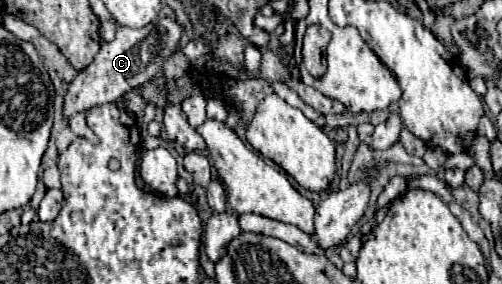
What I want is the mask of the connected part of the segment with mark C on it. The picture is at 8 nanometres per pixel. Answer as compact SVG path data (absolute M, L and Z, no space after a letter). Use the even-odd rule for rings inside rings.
M160 18L138 30L120 26L116 30L116 38L110 44L102 44L90 66L84 68L68 86L68 92L64 96L64 118L70 118L72 112L78 112L78 106L86 110L104 102L116 102L130 88L154 78L154 74L162 68L164 58L178 46L180 36L182 28L172 18ZM90 96L94 96L94 102Z

